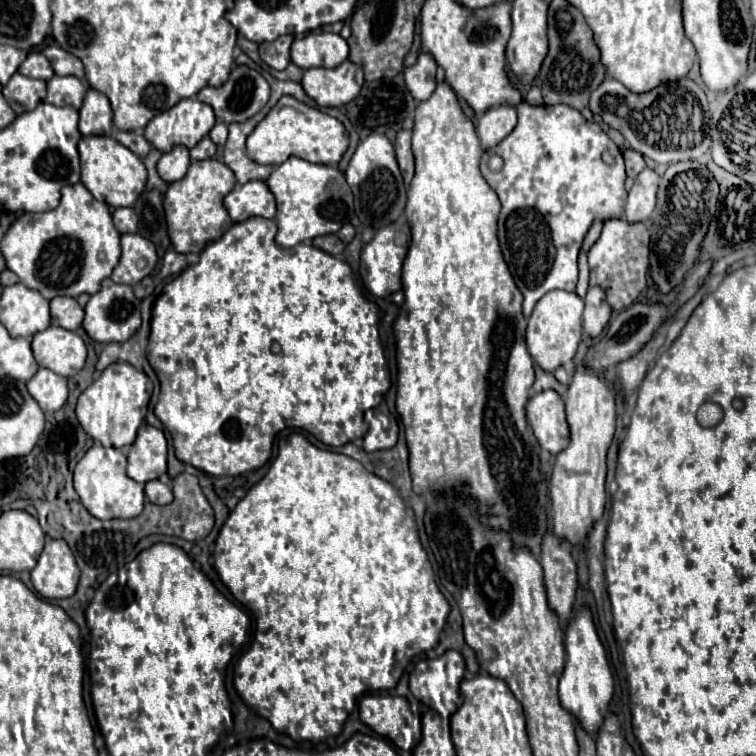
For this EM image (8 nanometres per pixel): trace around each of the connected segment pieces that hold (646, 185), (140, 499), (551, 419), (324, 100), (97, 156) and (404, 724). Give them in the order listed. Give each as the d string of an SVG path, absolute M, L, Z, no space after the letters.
M645 168L635 176L633 188L629 190L625 210L623 210L627 220L645 222L651 216L653 204L655 204L655 194L657 194L657 184L659 184L659 176L651 168Z
M93 444L85 452L85 456L77 462L73 470L73 478L75 478L75 492L79 494L81 504L99 520L133 518L133 516L139 516L143 510L143 504L145 504L143 484L137 484L135 480L131 480L125 472L125 466L113 464L107 458L105 448L101 444Z
M545 390L529 398L527 420L545 452L555 456L569 446L569 424L565 406L555 390Z
M351 60L335 68L309 68L303 72L301 86L323 108L343 106L359 94L363 86L363 68Z
M91 134L79 140L79 158L81 158L81 182L89 188L89 192L109 204L109 206L133 206L133 200L145 190L147 170L143 160L135 156L129 148L119 144L115 138L105 134Z
M388 693L366 694L359 701L359 718L401 750L413 749L421 738L421 718L417 720L417 714L411 711L408 701L401 696L391 696Z

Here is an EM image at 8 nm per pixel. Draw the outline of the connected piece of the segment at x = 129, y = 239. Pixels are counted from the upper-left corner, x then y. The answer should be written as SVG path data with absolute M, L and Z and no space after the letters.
M123 234L121 236L121 258L113 268L111 280L117 284L137 284L149 276L157 264L157 252L151 240L141 234Z

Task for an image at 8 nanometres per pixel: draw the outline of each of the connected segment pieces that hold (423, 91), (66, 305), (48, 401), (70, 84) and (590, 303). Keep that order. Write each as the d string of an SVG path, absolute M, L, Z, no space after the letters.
M425 50L417 52L415 64L403 68L405 84L415 100L419 100L419 102L427 100L433 94L433 88L437 86L435 84L435 70L437 70L435 58Z
M57 296L51 300L51 324L57 324L65 330L77 330L83 322L83 308L75 298Z
M39 368L37 374L27 382L27 390L43 412L55 412L67 400L67 378L57 376L47 368Z
M53 76L51 80L47 80L47 98L45 102L53 104L53 106L73 106L73 108L81 108L83 98L85 98L85 84L75 78L75 76Z
M591 286L585 296L585 312L583 312L583 330L587 336L597 336L607 326L611 318L611 306L605 298L605 290L599 286Z

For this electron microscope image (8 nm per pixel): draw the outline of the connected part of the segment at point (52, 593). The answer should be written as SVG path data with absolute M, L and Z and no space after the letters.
M47 538L47 544L37 560L37 566L31 570L31 582L35 586L35 590L45 596L45 598L69 598L75 594L77 582L79 582L79 568L75 562L75 556L71 552L71 548L67 546L65 540L53 540Z

